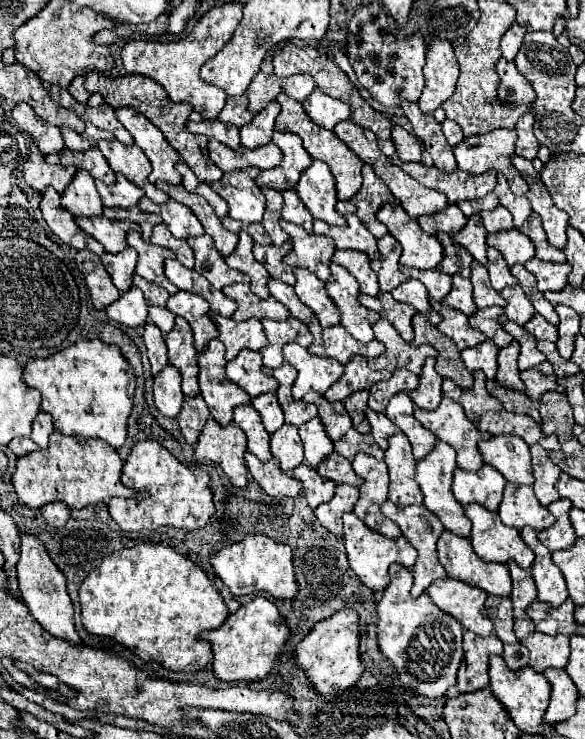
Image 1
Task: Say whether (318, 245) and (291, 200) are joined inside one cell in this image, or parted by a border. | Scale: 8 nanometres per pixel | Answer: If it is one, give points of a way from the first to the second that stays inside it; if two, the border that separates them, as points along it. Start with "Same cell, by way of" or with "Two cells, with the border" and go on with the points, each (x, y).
Two cells, with the border (281, 219), (287, 220), (288, 222), (292, 222), (292, 224), (296, 224), (296, 226), (301, 226), (304, 230), (306, 230), (306, 232), (313, 233)

